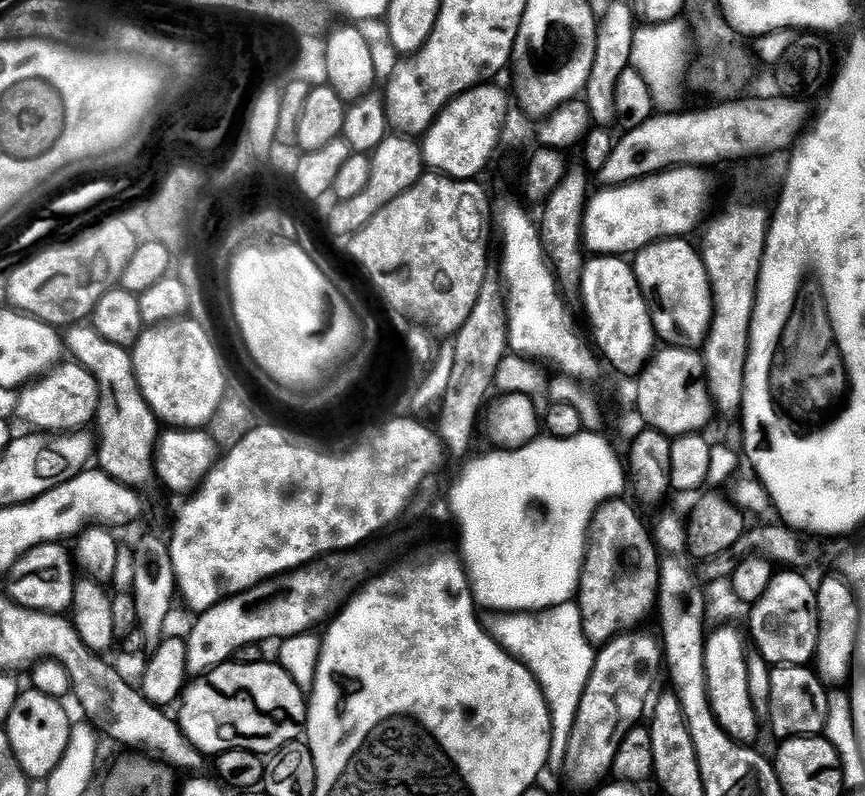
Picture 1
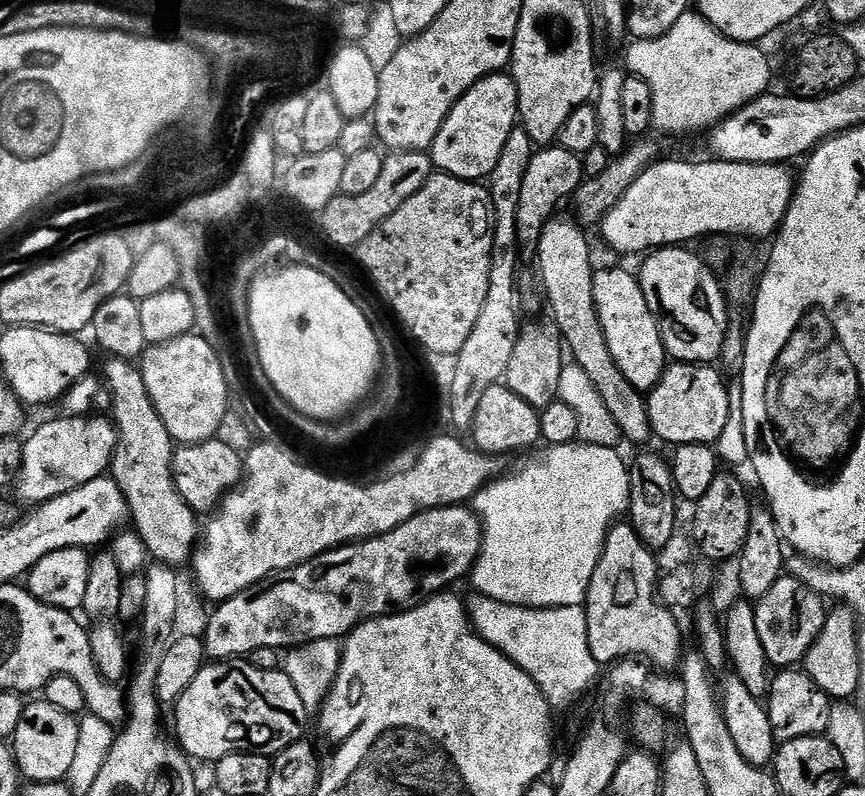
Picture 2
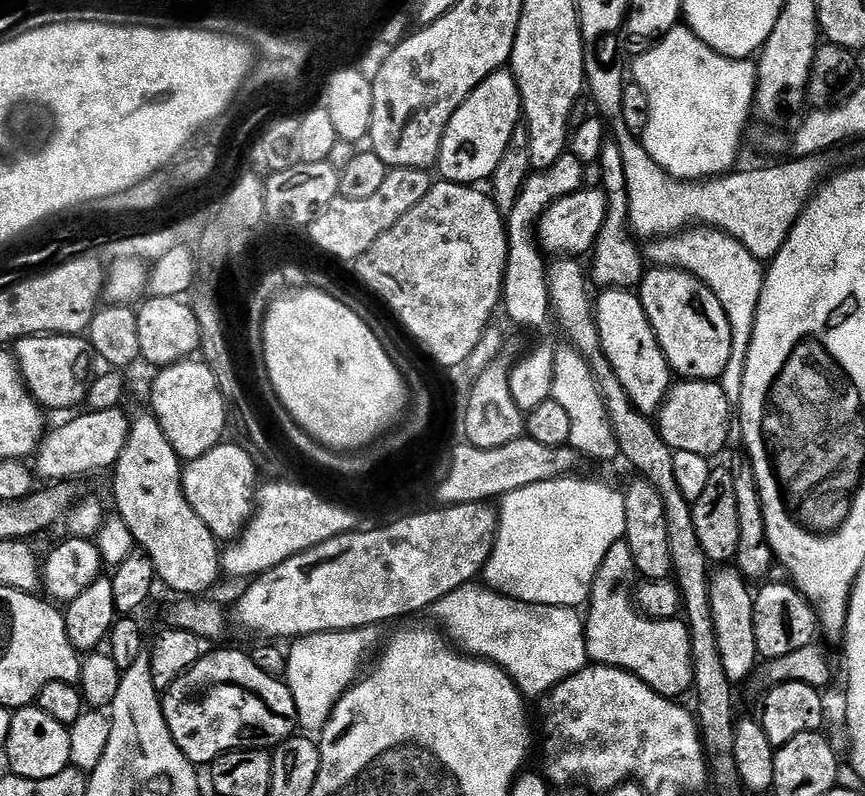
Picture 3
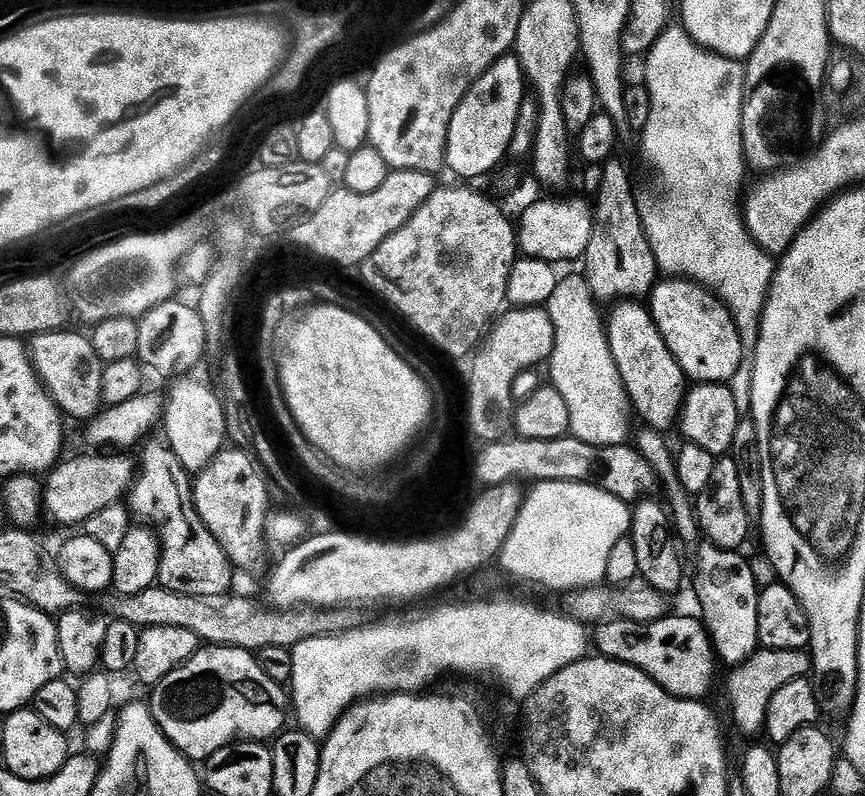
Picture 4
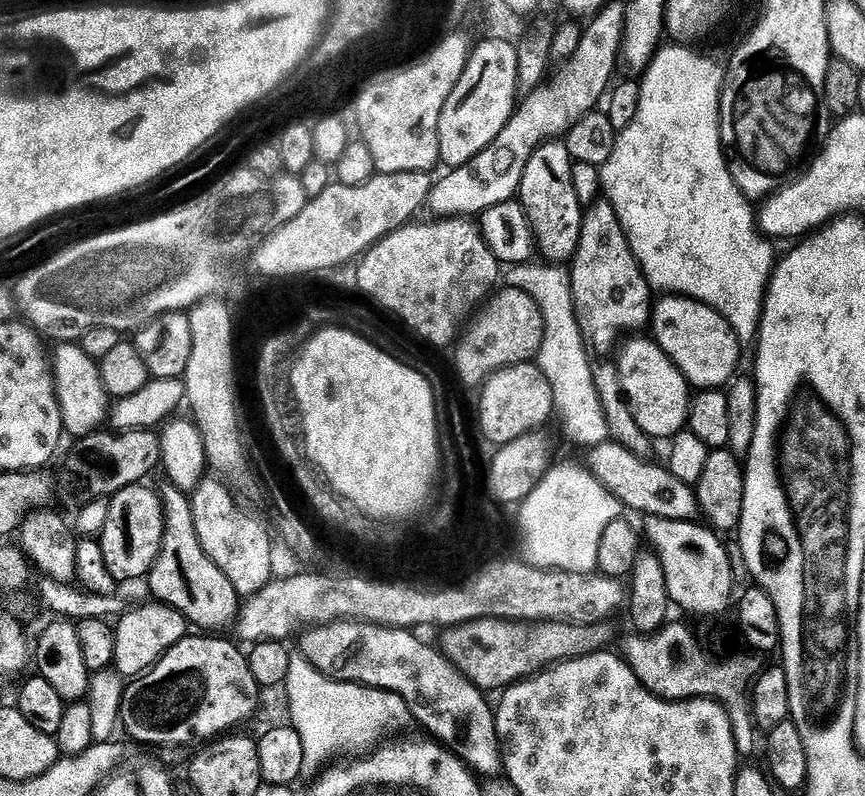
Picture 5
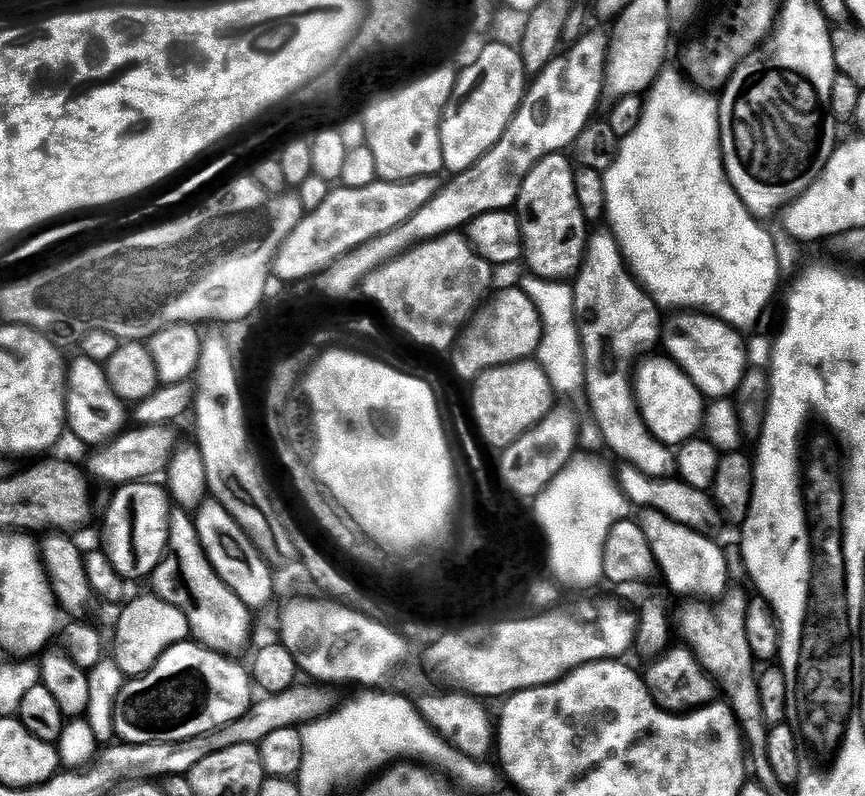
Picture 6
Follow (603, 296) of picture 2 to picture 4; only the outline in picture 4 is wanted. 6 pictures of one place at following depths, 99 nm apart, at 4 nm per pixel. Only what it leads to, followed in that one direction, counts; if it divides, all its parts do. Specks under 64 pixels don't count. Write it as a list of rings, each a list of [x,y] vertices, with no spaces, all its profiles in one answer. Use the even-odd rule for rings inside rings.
[[[624,302],[612,312],[612,317],[607,317],[606,327],[609,340],[609,348],[612,351],[613,361],[617,370],[620,372],[621,382],[628,392],[628,399],[631,400],[631,407],[635,415],[641,416],[645,420],[649,429],[667,433],[668,428],[675,429],[684,410],[684,401],[686,399],[686,377],[682,366],[670,354],[662,334],[656,329],[656,324],[652,320],[652,313],[647,307],[642,308],[638,302]]]

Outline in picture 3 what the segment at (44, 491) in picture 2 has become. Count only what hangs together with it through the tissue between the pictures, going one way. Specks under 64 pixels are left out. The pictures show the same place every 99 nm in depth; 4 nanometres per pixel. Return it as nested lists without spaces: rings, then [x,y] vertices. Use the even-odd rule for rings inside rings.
[[[123,407],[102,410],[101,412],[85,411],[85,416],[76,416],[73,420],[65,422],[61,428],[56,428],[47,433],[44,441],[40,444],[40,450],[34,457],[34,468],[41,477],[44,476],[48,482],[72,482],[77,478],[75,476],[84,476],[87,472],[96,472],[99,468],[111,469],[122,450],[126,446],[128,429],[130,427],[130,416],[124,413]]]

